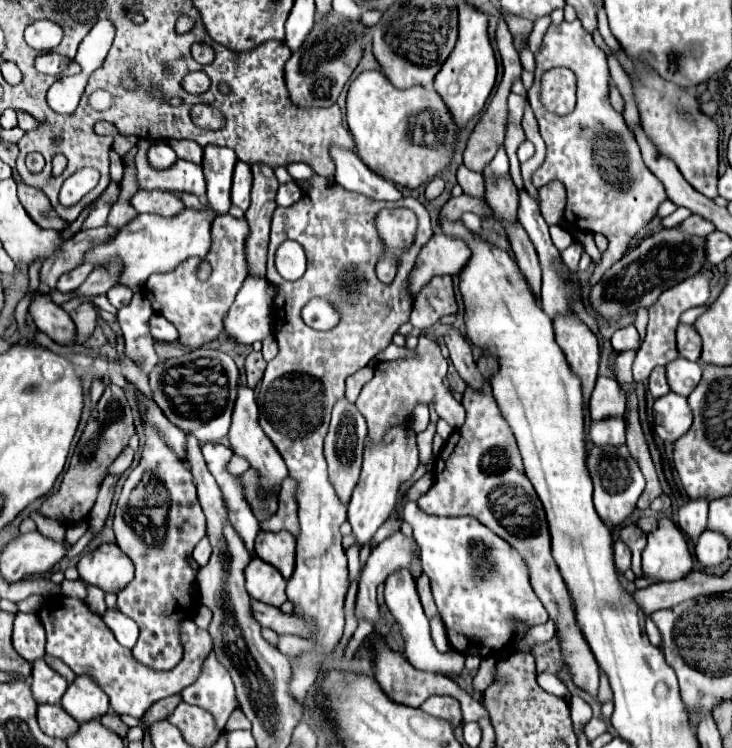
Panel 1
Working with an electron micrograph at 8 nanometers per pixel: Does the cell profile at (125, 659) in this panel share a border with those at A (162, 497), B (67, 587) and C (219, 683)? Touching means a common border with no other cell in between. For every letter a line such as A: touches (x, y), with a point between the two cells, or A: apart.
A: touches (176, 664)
B: touches (72, 596)
C: touches (199, 673)

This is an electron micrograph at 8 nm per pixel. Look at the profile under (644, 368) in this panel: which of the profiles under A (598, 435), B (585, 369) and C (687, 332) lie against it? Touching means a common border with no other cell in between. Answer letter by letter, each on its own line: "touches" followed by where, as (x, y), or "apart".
A: apart
B: apart
C: touches (676, 340)

